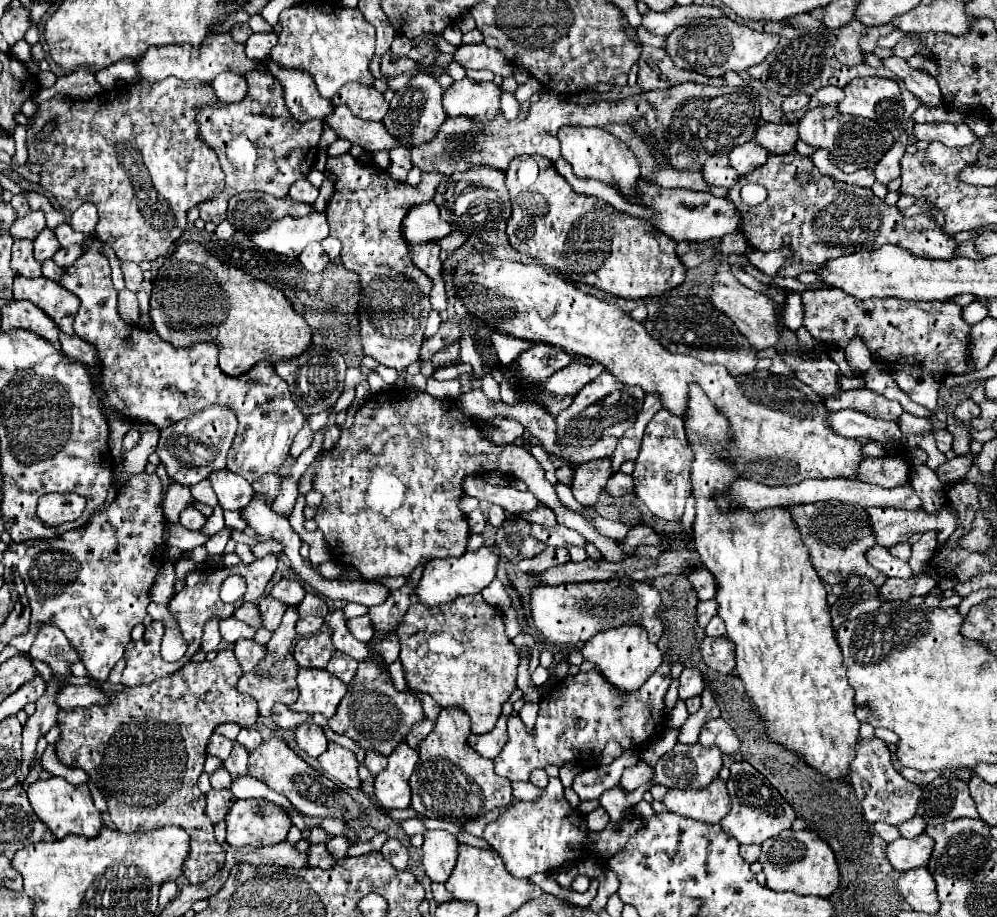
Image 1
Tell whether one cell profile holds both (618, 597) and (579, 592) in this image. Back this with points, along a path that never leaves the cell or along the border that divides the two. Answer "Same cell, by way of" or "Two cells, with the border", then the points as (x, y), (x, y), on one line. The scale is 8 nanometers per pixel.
Same cell, by way of (596, 597)

